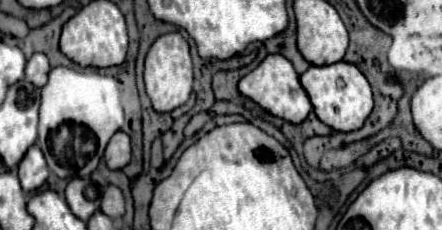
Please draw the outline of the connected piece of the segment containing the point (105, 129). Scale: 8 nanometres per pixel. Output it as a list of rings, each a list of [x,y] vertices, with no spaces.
[[[57,66],[49,72],[49,82],[41,88],[37,146],[41,148],[53,174],[57,174],[59,178],[87,178],[91,172],[97,170],[111,136],[123,128],[123,122],[125,116],[121,106],[121,94],[113,76],[99,72],[79,72],[65,66]]]

